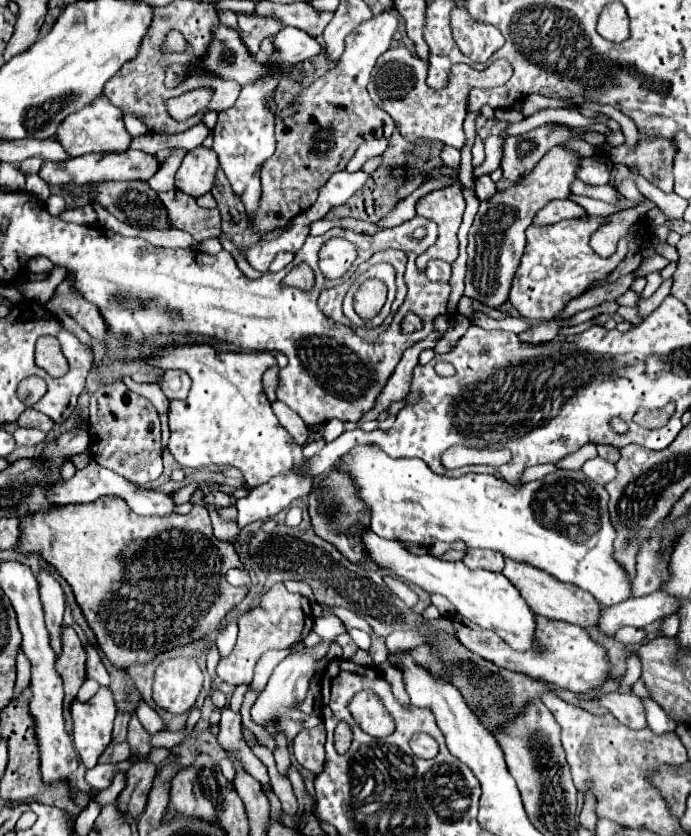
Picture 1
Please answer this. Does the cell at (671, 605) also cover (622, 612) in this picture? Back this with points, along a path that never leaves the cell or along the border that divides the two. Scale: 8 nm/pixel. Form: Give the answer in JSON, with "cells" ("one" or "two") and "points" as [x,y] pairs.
{"cells":"one","points":[[667,601]]}

